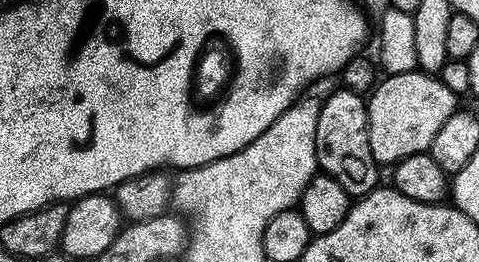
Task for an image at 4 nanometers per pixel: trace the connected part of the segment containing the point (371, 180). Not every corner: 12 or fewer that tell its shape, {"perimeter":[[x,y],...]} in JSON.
{"perimeter":[[340,87],[319,106],[322,175],[348,197],[380,187],[367,102]]}

